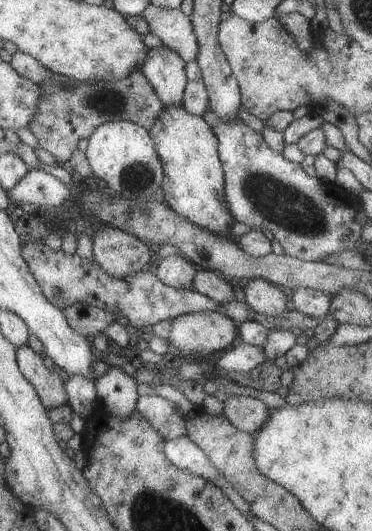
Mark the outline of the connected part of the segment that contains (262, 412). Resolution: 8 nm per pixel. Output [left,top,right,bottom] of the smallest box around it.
[223,396,269,435]

